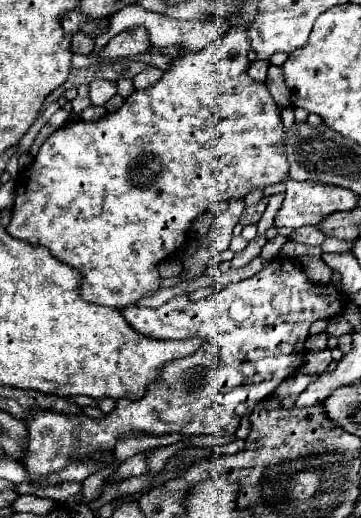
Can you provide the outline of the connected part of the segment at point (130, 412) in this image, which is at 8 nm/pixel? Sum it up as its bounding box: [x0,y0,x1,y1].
[24,258,344,478]

